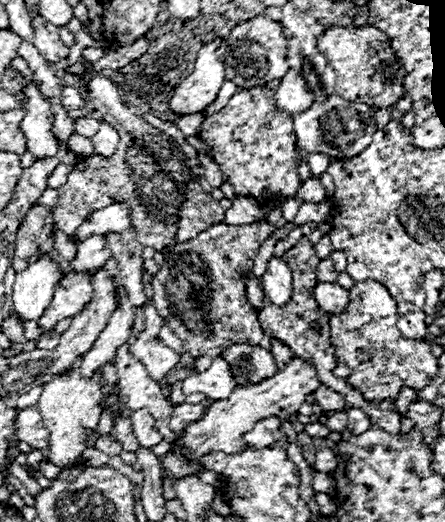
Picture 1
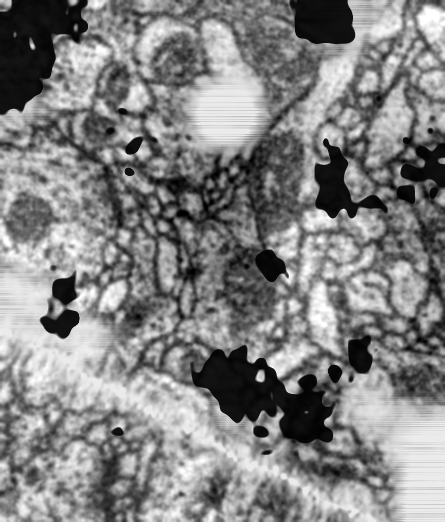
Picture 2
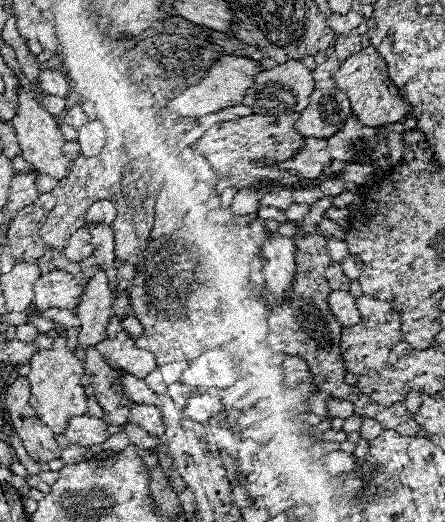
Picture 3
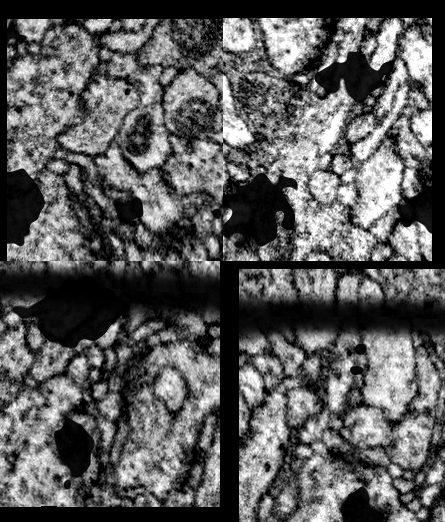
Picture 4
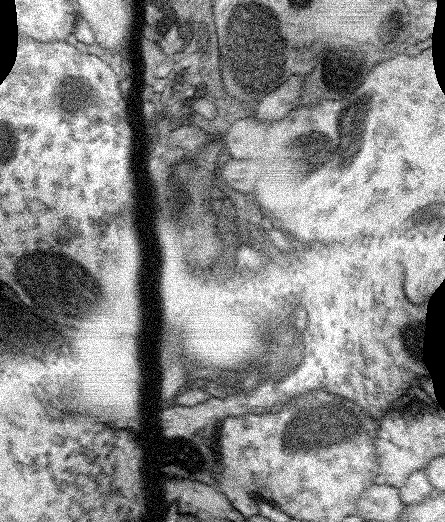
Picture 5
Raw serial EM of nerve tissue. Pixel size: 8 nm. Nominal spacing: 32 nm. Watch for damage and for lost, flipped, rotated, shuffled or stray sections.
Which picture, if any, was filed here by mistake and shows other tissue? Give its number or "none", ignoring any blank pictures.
5

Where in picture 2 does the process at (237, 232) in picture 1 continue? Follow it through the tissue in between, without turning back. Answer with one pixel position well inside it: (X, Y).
(238, 301)

